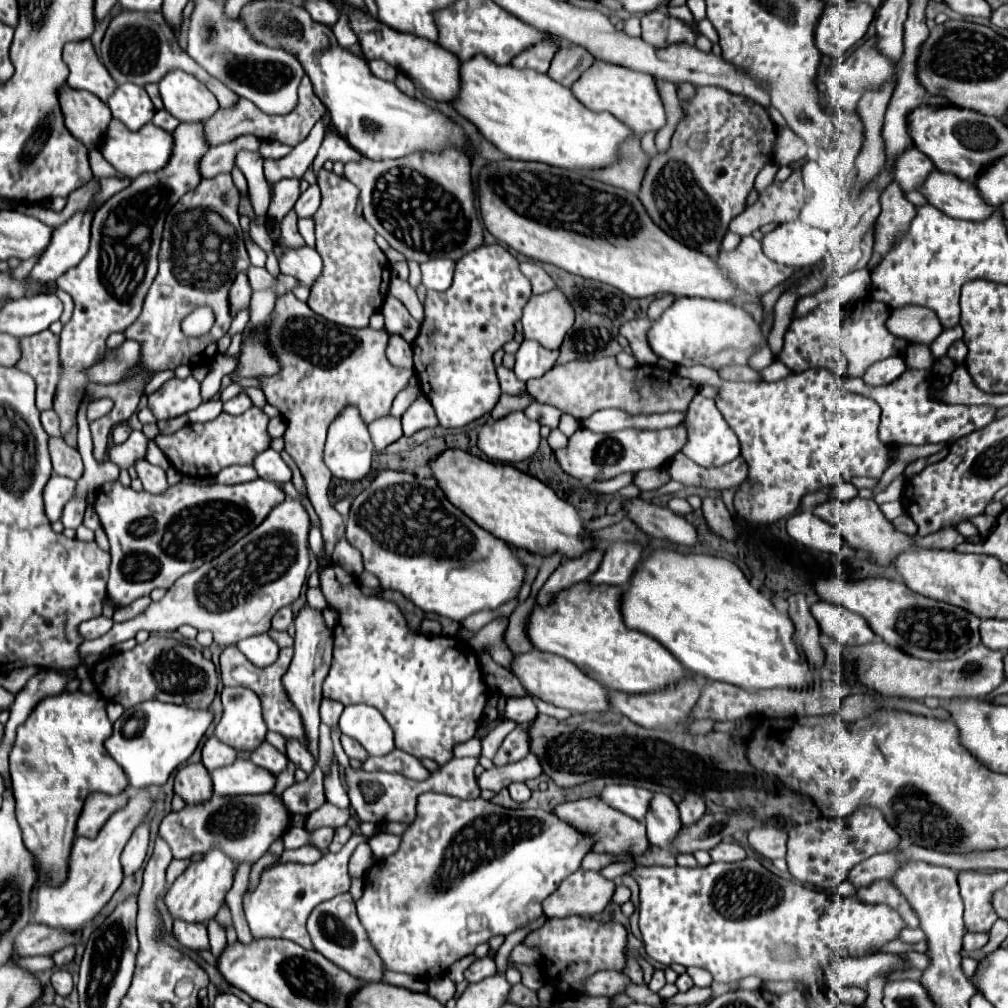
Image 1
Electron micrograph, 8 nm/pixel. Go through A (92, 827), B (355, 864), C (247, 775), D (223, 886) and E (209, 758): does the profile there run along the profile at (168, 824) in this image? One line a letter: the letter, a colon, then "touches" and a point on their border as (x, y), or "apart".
A: apart
B: apart
C: touches (241, 795)
D: touches (224, 851)
E: apart

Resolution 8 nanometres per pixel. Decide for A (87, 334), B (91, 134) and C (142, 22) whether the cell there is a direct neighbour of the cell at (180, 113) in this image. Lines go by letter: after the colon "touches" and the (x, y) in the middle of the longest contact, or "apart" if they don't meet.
A: touches (193, 121)
B: apart
C: touches (183, 70)

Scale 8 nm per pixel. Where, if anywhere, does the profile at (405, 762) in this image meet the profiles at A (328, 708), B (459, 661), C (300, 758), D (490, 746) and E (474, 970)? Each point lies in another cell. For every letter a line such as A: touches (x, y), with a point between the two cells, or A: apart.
A: apart
B: touches (408, 753)
C: apart
D: apart
E: apart

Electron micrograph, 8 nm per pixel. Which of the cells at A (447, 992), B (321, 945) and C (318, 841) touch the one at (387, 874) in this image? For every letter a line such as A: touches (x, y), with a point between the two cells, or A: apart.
A: touches (436, 976)
B: touches (367, 937)
C: apart

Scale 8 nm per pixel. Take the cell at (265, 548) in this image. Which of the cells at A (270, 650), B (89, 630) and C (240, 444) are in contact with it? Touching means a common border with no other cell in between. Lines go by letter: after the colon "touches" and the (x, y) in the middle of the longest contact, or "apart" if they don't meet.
A: touches (250, 636)
B: touches (101, 635)
C: apart

